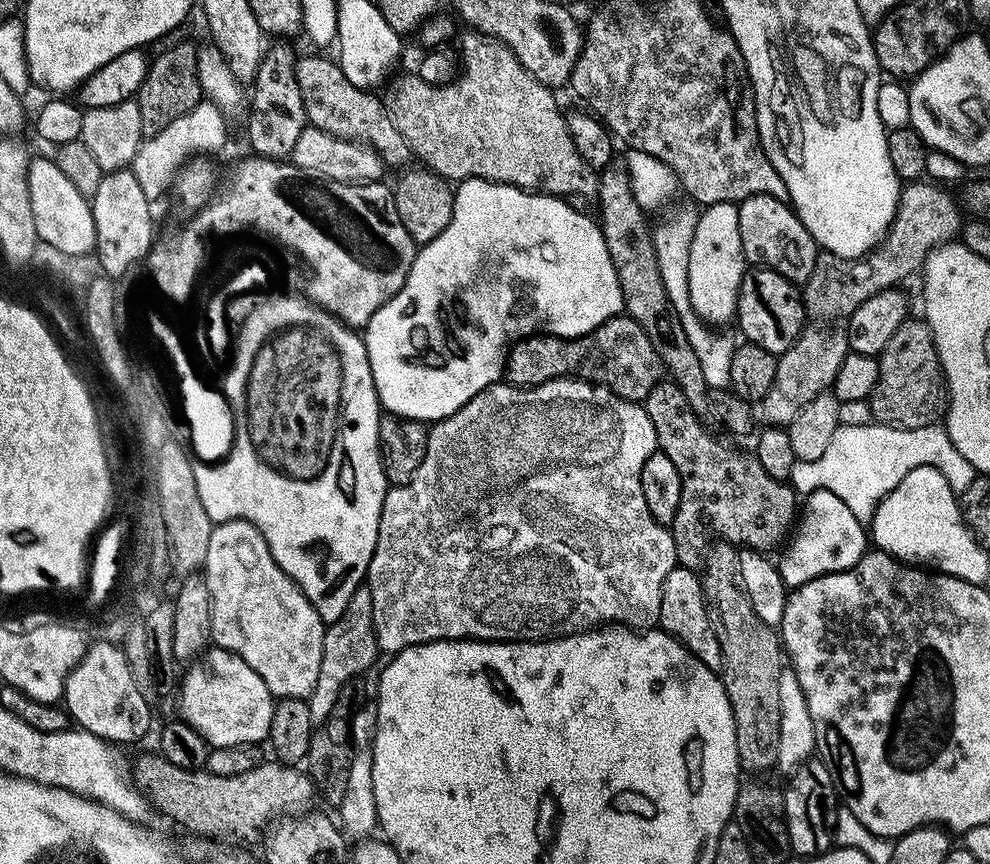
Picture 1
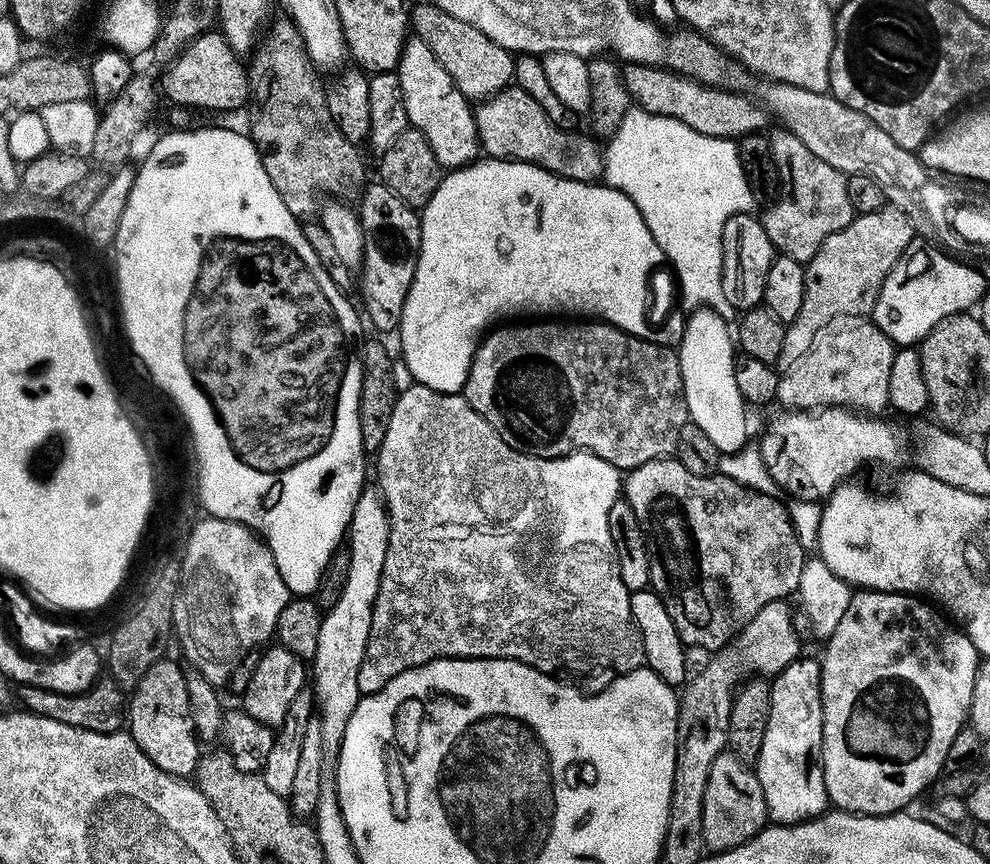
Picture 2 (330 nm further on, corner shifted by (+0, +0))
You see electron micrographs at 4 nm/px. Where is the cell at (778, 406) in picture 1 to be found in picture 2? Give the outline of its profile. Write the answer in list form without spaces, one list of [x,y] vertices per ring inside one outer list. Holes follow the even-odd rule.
[[[893,206],[874,210],[874,214],[856,216],[850,226],[838,230],[838,234],[830,234],[805,267],[806,298],[802,298],[798,318],[785,327],[779,367],[786,369],[798,362],[802,354],[812,349],[821,328],[835,316],[868,316],[876,304],[886,274],[890,274],[894,262],[898,262],[912,239],[914,233],[910,218]]]

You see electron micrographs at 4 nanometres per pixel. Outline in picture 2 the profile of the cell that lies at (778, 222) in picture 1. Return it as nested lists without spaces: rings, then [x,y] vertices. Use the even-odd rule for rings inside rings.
[[[755,215],[732,216],[724,224],[722,238],[722,290],[732,303],[733,309],[747,310],[757,307],[763,301],[766,274],[774,259],[774,249],[766,234],[763,223]]]

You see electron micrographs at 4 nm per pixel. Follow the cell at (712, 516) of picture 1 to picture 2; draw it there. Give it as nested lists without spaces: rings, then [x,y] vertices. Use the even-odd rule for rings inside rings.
[[[665,458],[631,469],[623,477],[622,496],[630,502],[634,514],[638,514],[640,526],[651,544],[648,550],[651,591],[662,598],[666,614],[670,614],[680,632],[680,640],[689,649],[701,648],[707,654],[715,654],[730,644],[734,632],[731,632],[732,616],[728,608],[736,616],[749,618],[767,603],[787,601],[789,595],[796,592],[798,578],[802,578],[806,550],[800,545],[792,525],[789,505],[775,500],[775,495],[756,492],[734,482],[729,476],[690,474],[680,460]]]

